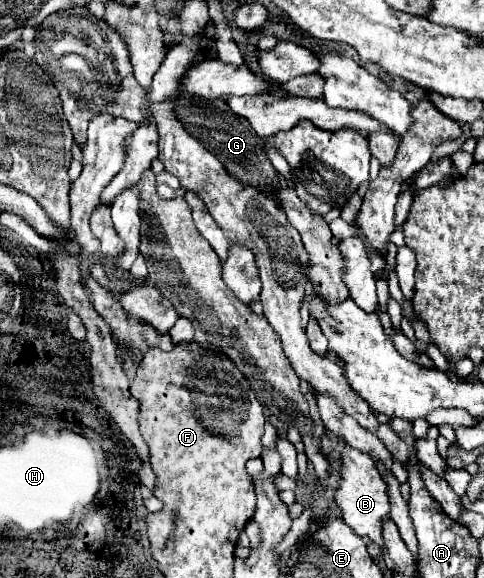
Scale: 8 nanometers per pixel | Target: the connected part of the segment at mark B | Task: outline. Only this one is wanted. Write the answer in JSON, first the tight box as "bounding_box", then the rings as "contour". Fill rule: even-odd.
{"bounding_box":[335,446,391,548],"contour":[[[345,446],[343,450],[343,470],[341,470],[341,482],[339,490],[335,494],[335,502],[343,512],[343,520],[347,526],[355,530],[355,534],[369,538],[379,548],[383,548],[383,520],[391,518],[391,500],[387,484],[383,482],[383,476],[375,468],[375,462],[369,454],[359,452],[351,446]]]}

